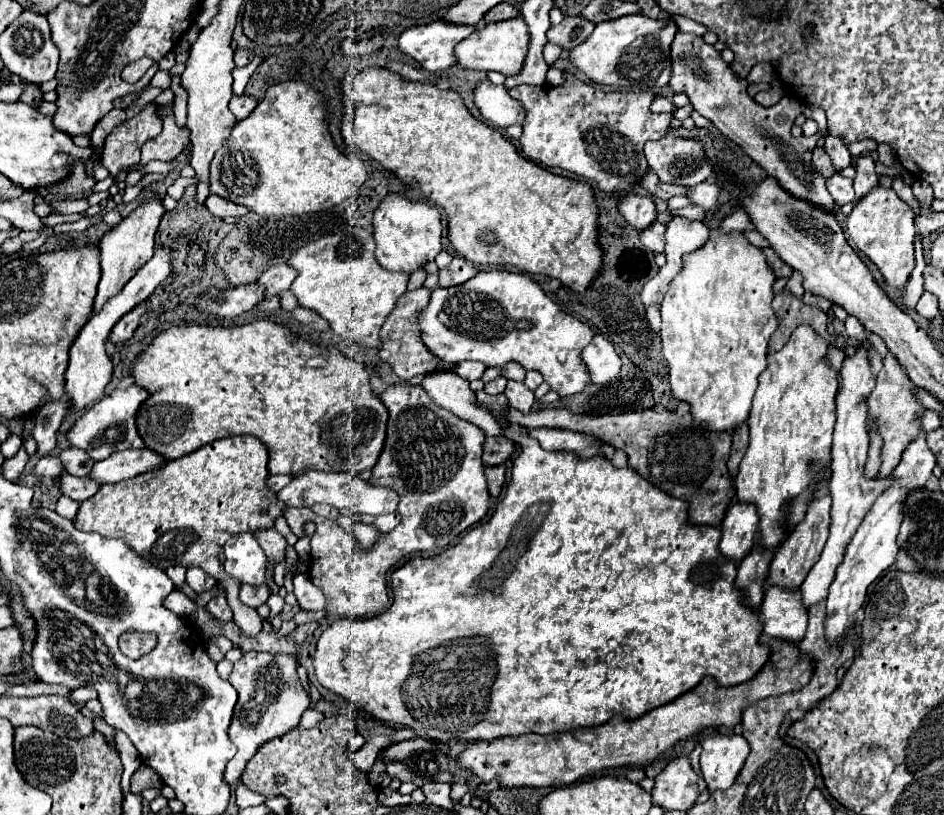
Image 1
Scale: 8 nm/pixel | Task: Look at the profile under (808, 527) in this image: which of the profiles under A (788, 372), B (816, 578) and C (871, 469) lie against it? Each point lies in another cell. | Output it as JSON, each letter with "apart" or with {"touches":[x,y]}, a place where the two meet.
{"A":{"touches":[822,495]},"B":{"touches":[825,542]},"C":"apart"}

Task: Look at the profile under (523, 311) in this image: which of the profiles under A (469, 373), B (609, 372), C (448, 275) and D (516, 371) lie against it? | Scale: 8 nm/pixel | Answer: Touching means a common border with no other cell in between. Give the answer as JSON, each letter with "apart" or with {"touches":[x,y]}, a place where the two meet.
{"A":{"touches":[471,360]},"B":{"touches":[583,360]},"C":{"touches":[460,283]},"D":{"touches":[517,363]}}

